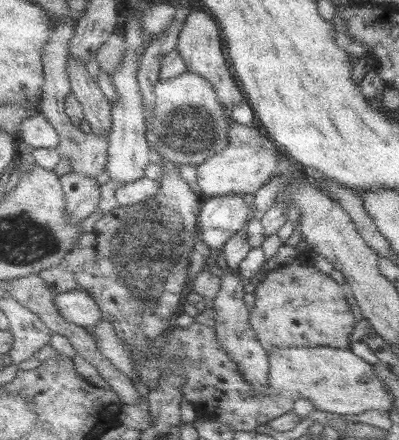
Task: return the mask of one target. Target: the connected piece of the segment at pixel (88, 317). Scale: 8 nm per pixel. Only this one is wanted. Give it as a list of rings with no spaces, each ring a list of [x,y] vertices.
[[[86,289],[58,294],[56,301],[63,317],[73,324],[94,328],[104,318],[100,303]]]

